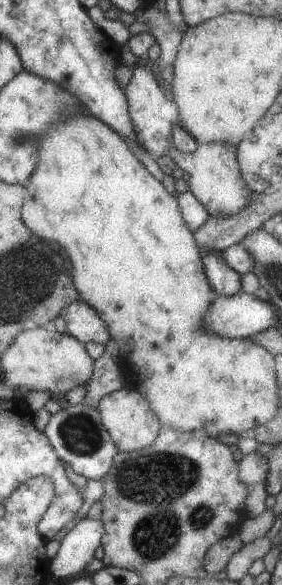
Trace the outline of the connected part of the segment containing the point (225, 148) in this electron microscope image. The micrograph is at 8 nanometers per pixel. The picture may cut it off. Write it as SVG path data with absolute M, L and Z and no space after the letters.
M202 143L199 144L192 153L181 153L174 148L168 149L167 155L174 161L176 168L182 173L188 174L188 191L203 206L203 209L215 217L229 217L244 208L254 194L244 183L239 183L241 178L239 168L235 159L235 146L228 143Z

